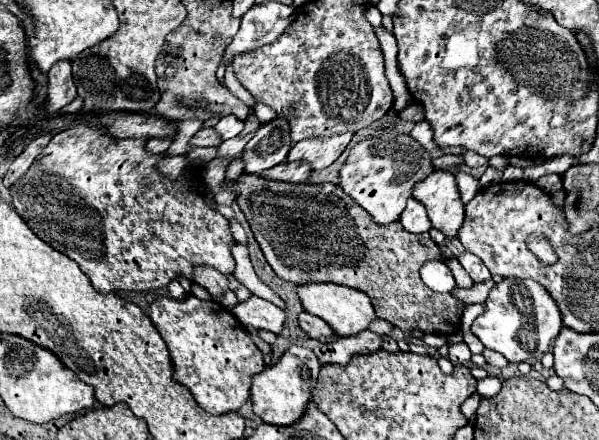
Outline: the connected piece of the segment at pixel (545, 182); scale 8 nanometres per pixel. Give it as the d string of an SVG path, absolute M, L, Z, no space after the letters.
M546 174L546 176L540 176L536 180L536 186L544 188L546 192L554 194L556 190L562 190L562 182L560 182L560 176L558 174Z

